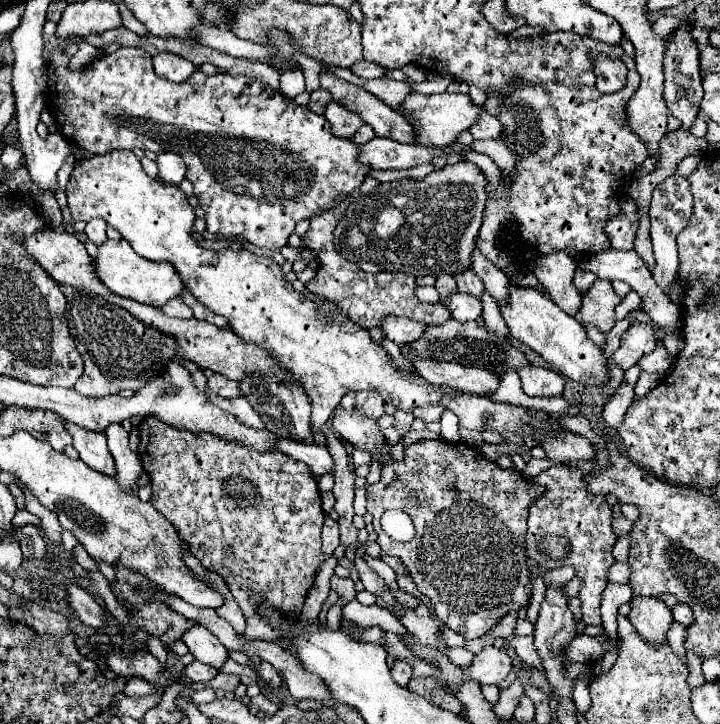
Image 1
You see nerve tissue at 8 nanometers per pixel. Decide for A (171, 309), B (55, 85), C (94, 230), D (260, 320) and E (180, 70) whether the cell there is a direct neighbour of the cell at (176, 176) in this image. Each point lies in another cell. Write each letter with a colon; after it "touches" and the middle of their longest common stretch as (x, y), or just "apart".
A: apart
B: touches (180, 157)
C: apart
D: touches (167, 181)
E: apart

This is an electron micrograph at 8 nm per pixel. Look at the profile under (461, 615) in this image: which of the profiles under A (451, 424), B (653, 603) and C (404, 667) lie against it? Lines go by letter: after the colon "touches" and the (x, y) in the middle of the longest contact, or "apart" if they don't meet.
A: touches (450, 441)
B: apart
C: apart

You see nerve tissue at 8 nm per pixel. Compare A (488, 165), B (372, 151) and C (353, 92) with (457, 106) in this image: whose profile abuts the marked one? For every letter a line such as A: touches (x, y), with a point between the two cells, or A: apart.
A: apart
B: touches (436, 145)
C: touches (415, 132)

